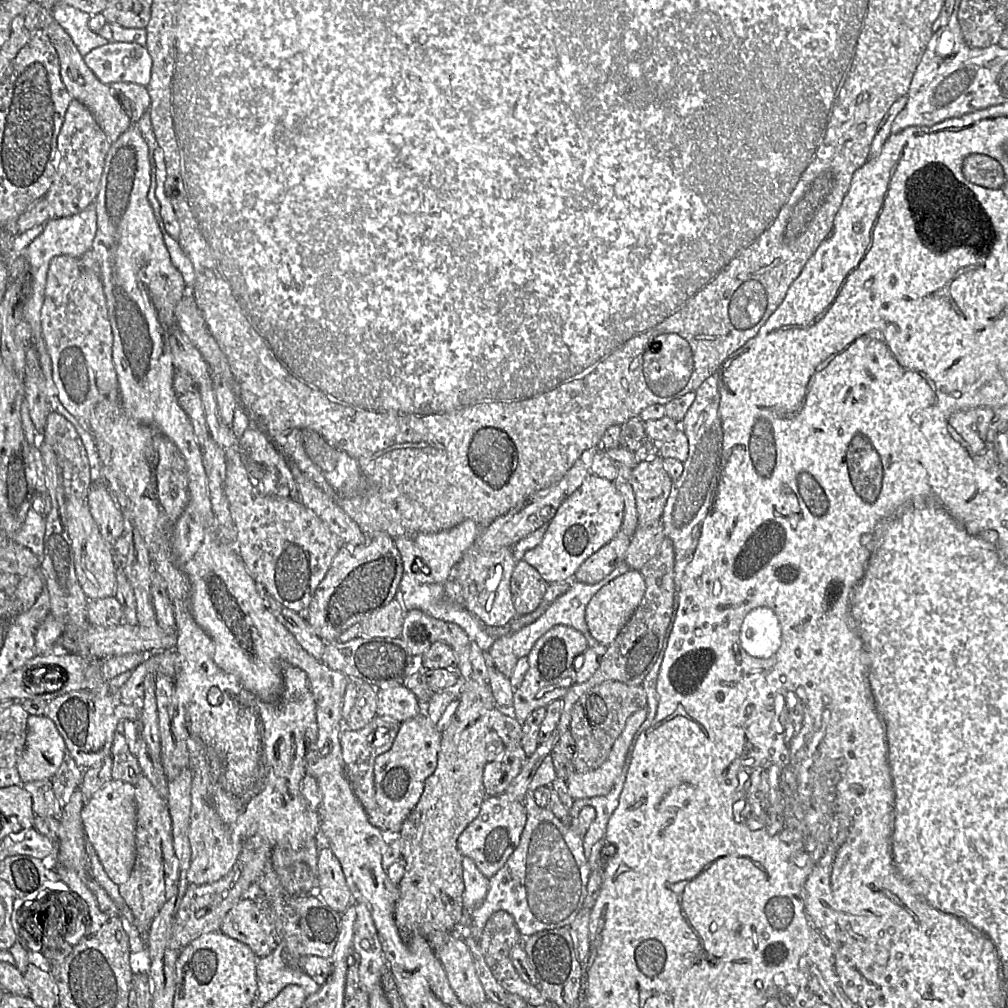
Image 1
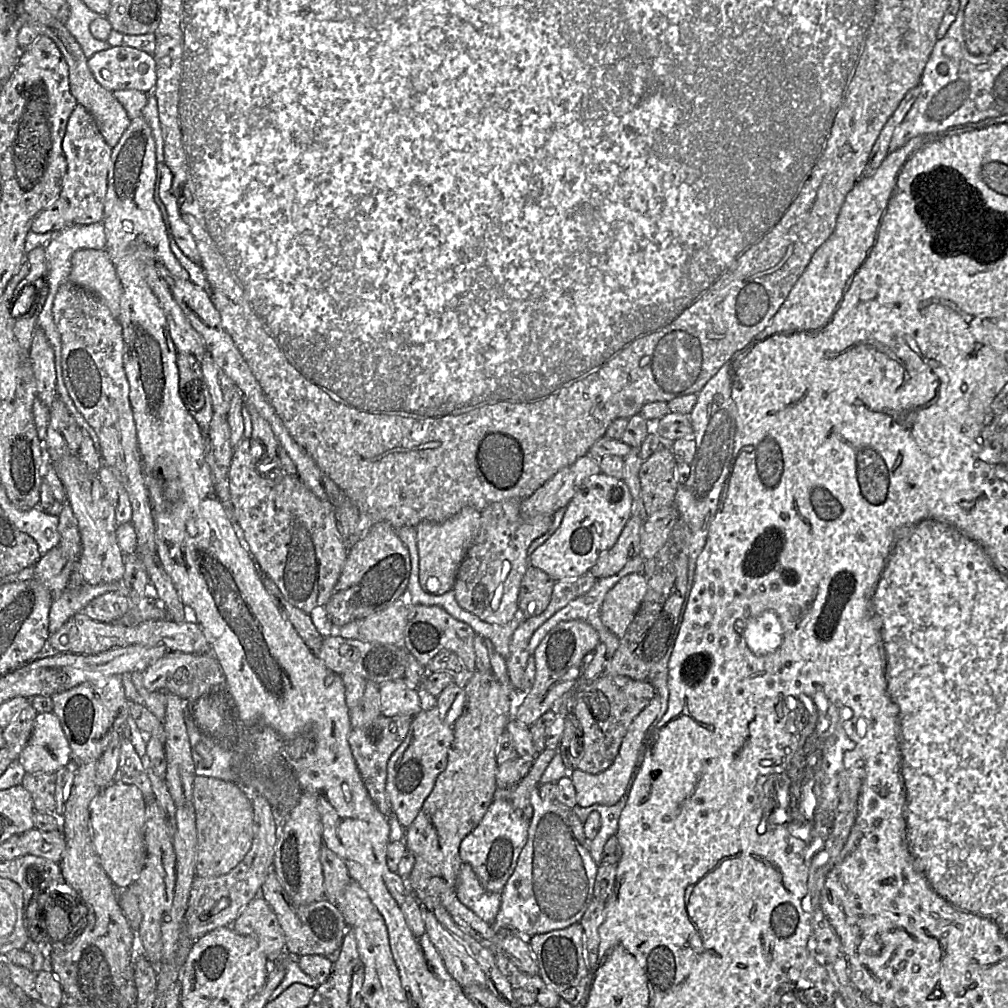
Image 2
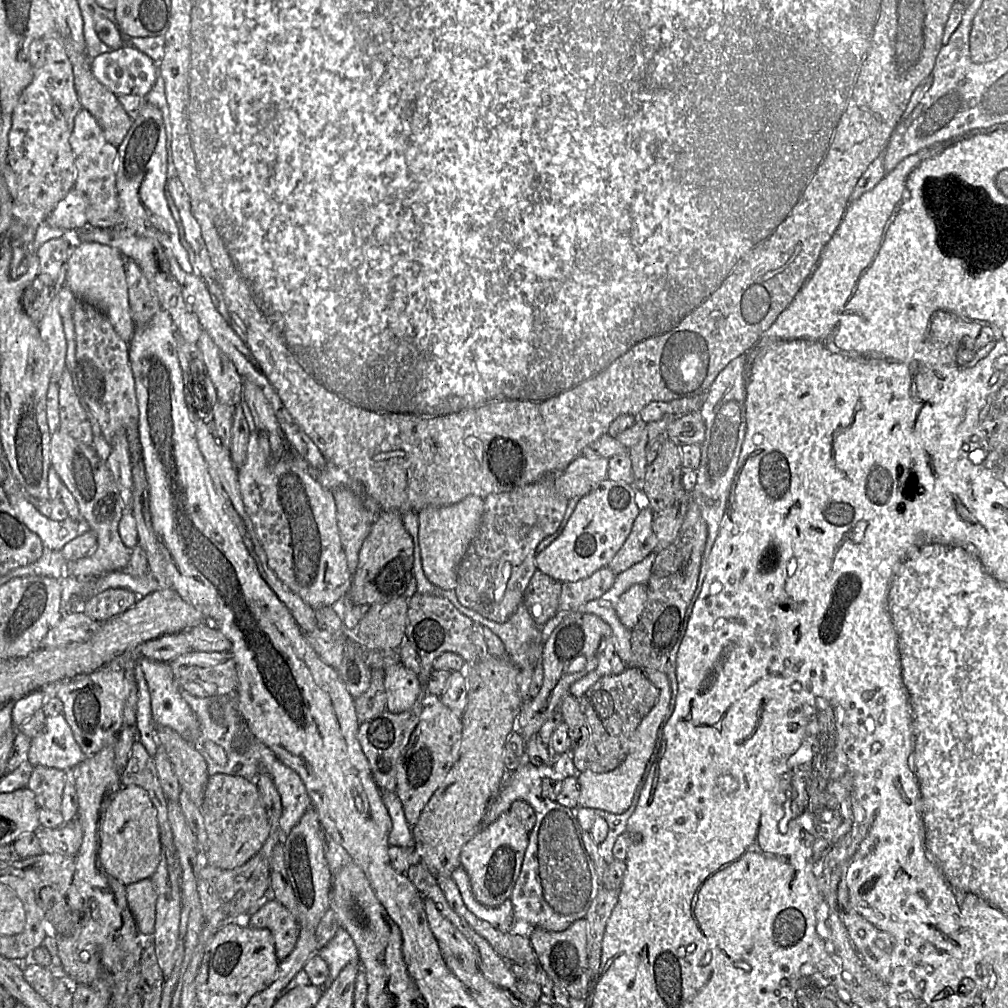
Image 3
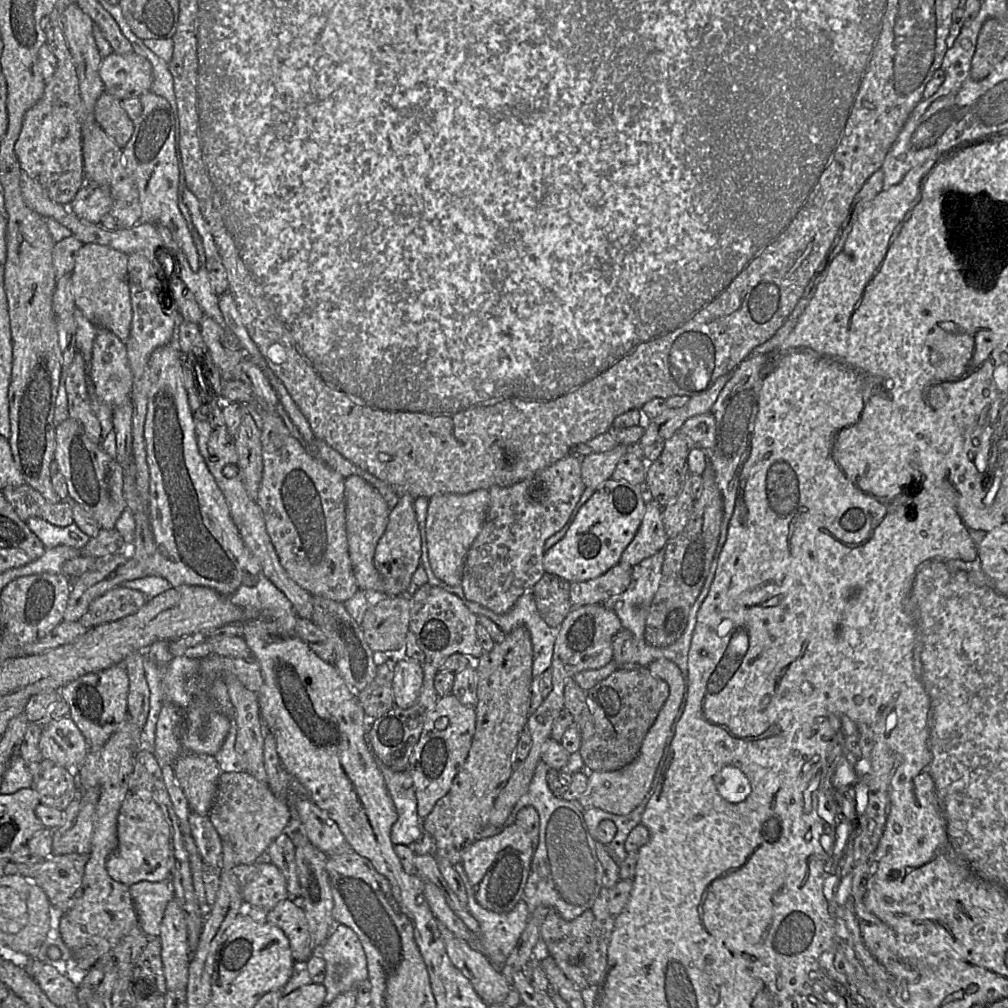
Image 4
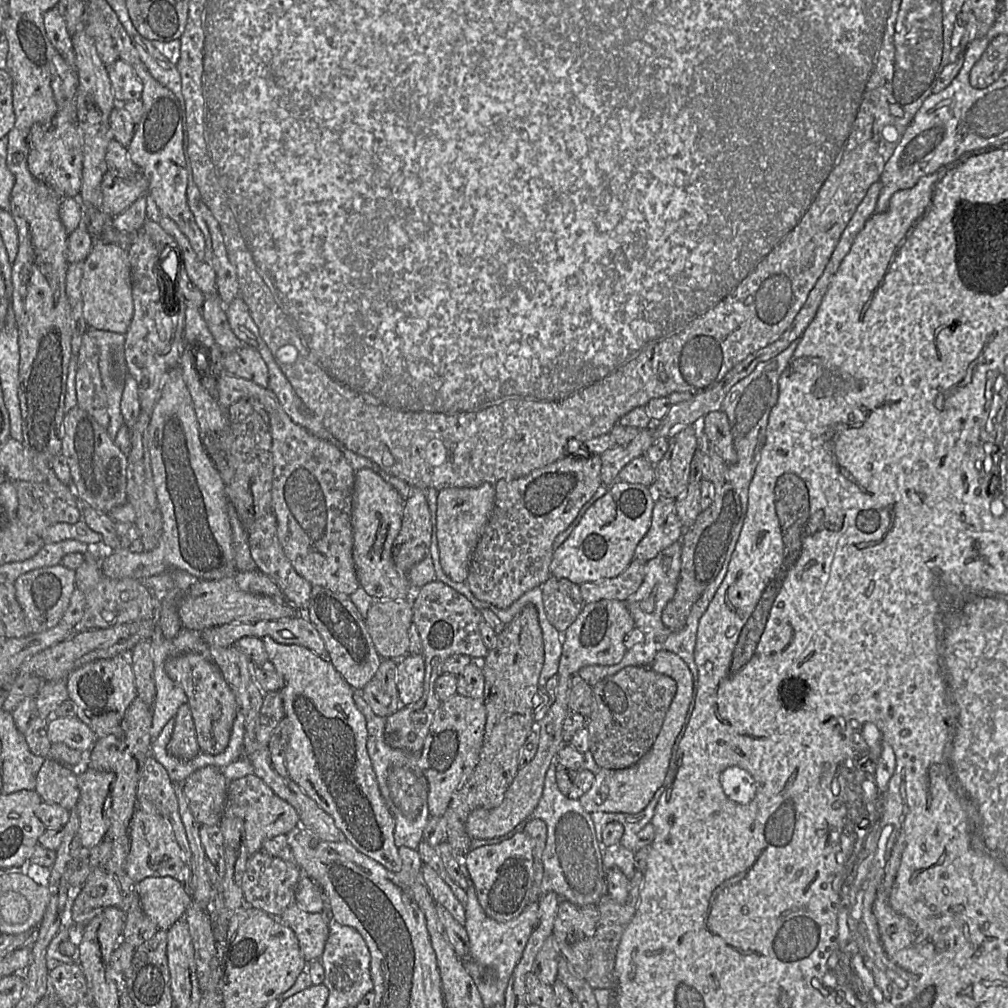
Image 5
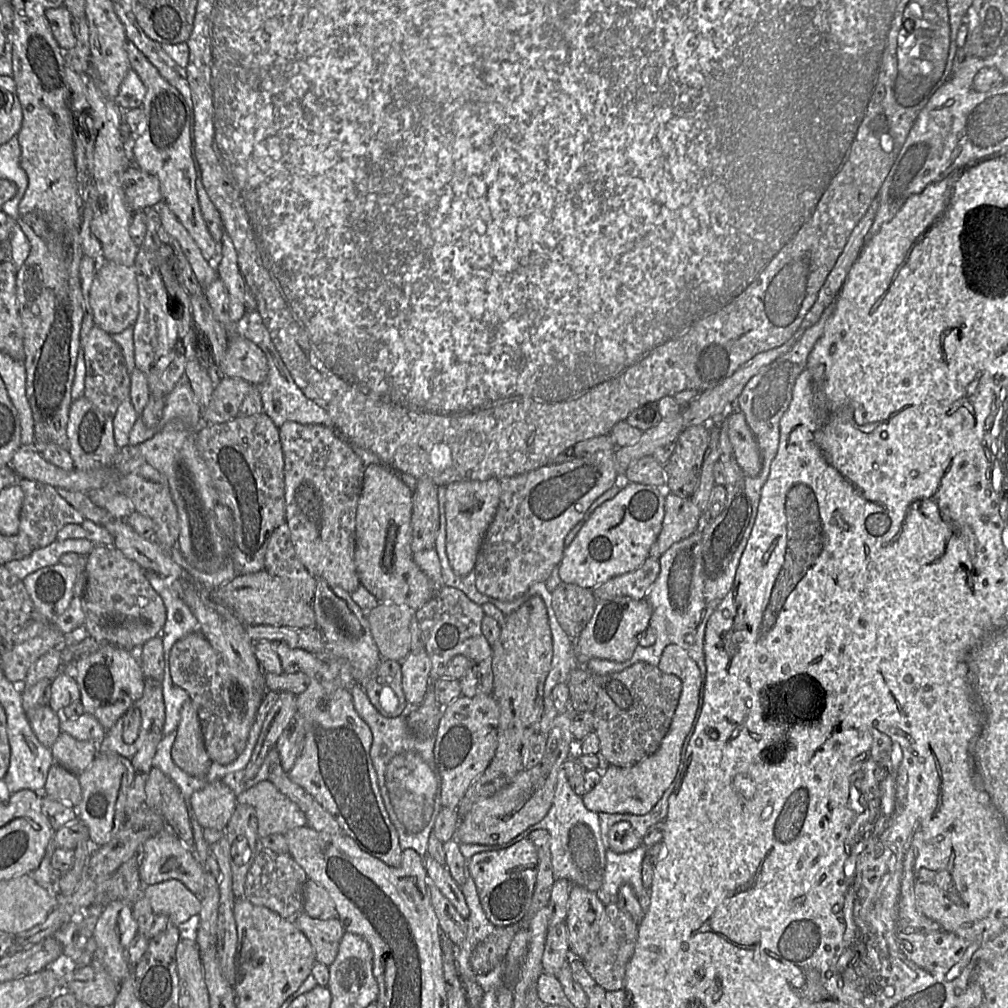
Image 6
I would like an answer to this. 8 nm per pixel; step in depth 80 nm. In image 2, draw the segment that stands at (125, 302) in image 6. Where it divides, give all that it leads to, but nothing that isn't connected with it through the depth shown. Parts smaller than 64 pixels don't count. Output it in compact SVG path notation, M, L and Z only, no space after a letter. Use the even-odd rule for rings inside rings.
M105 248L77 250L72 255L68 279L97 295L117 319L120 313L122 284Z

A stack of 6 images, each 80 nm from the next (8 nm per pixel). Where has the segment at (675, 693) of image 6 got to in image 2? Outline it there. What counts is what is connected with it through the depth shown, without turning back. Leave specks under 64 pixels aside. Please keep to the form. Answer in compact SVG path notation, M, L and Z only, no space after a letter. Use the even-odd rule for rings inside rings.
M602 675L587 683L578 689L571 708L583 733L583 751L578 751L575 769L598 774L613 764L629 726L656 696L656 690L647 681L621 675Z

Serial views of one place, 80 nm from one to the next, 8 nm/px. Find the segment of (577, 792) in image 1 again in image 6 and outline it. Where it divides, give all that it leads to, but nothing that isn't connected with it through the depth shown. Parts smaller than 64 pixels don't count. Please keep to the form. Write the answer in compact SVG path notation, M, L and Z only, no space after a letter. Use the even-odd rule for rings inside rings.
M667 645L657 667L664 673L673 674L682 681L682 690L671 725L659 748L640 762L626 767L609 765L602 771L598 784L582 796L587 809L600 813L648 813L662 798L664 792L674 782L681 761L683 746L688 744L701 713L703 704L703 684L700 670L687 651L678 645Z

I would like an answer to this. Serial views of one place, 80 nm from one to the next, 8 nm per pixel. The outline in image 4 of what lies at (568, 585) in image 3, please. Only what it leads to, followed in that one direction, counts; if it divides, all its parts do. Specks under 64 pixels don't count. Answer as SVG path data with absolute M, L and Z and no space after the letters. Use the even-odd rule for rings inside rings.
M616 565L601 576L570 583L570 601L573 607L603 604L612 596L622 594L631 583L632 566Z

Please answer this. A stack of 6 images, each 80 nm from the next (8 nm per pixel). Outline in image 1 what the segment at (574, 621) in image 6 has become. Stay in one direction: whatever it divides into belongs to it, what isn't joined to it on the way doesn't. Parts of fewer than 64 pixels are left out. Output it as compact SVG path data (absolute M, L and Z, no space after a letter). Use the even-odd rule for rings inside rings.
M524 559L517 561L510 580L517 615L534 612L543 601L547 586L548 583L533 566Z

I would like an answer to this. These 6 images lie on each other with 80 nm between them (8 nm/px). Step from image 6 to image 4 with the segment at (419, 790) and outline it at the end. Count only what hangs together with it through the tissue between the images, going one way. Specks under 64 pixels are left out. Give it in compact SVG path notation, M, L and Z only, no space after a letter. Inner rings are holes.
M380 766L386 789L396 809L397 820L392 826L391 841L394 845L410 845L421 834L421 818L417 813L417 800L412 778L406 771L394 771Z

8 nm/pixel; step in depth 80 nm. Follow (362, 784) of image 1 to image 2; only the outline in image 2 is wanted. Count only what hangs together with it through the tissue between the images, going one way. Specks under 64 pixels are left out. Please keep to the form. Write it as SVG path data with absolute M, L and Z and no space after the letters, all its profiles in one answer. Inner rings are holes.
M380 714L368 725L352 729L348 736L350 748L365 787L376 807L387 818L393 814L393 809L386 793L387 764L391 755L404 741L412 720L413 717L407 715L387 717Z

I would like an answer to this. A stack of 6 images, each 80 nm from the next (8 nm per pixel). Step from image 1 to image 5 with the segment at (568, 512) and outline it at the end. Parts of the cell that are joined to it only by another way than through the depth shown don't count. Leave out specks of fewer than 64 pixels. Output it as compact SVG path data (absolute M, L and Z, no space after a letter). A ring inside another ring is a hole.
M615 481L609 486L607 492L585 511L569 537L554 550L550 564L551 574L578 585L613 578L621 574L634 560L635 549L650 528L655 502L648 487Z

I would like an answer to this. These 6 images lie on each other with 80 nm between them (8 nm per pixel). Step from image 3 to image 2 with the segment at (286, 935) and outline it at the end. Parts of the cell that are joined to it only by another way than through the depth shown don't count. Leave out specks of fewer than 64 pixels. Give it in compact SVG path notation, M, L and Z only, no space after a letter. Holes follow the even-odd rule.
M263 897L253 899L230 926L238 934L254 937L269 961L283 958L285 935L276 914Z

